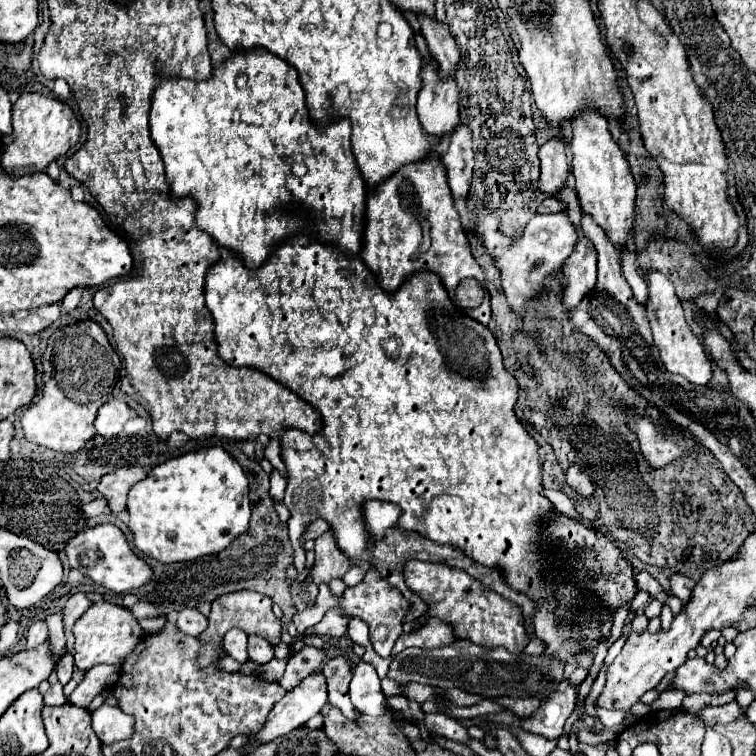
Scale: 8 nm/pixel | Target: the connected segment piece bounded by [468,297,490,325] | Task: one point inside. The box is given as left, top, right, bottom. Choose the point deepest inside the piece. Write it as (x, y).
(482, 314)

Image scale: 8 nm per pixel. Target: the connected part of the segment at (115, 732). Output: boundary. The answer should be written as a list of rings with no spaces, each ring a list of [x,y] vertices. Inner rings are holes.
[[[102,705],[92,711],[92,729],[104,745],[128,739],[134,733],[134,717],[126,715],[118,707]]]

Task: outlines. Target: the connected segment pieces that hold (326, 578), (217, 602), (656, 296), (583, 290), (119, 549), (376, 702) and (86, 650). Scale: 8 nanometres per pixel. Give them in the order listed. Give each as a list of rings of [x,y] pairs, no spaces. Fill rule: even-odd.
[[[326,531],[322,537],[318,537],[314,547],[314,567],[310,571],[310,575],[304,581],[292,581],[292,589],[302,593],[304,587],[312,581],[316,585],[320,583],[330,583],[332,579],[340,579],[348,569],[350,569],[350,561],[342,555],[342,551],[336,547],[336,541],[332,537],[330,531]]]
[[[234,591],[230,595],[222,595],[222,597],[214,599],[214,603],[212,603],[212,609],[210,609],[210,625],[200,635],[200,639],[206,645],[212,645],[212,647],[202,647],[200,649],[200,653],[198,653],[198,665],[200,667],[208,667],[216,659],[216,655],[214,655],[216,647],[214,645],[220,645],[224,633],[228,629],[232,629],[232,627],[238,627],[244,633],[258,633],[258,635],[266,637],[272,647],[276,647],[282,641],[282,623],[272,613],[272,599],[268,595],[256,593],[256,591]]]
[[[642,269],[642,277],[648,283],[648,301],[644,307],[646,307],[646,317],[650,319],[654,343],[660,351],[660,361],[668,371],[686,377],[694,385],[708,385],[712,379],[712,361],[704,353],[700,339],[692,333],[692,329],[686,323],[684,309],[680,299],[674,293],[672,281],[654,269]]]
[[[582,237],[576,245],[576,251],[568,257],[564,265],[564,305],[568,309],[574,309],[586,293],[596,285],[596,261],[598,255],[594,251],[594,245]]]
[[[96,525],[80,531],[76,537],[68,541],[66,555],[72,569],[82,571],[98,585],[104,585],[106,589],[116,593],[140,589],[146,583],[150,583],[150,579],[154,579],[152,567],[130,549],[124,533],[116,525]]]
[[[360,661],[354,669],[354,677],[350,683],[350,699],[354,707],[372,717],[390,715],[390,708],[384,703],[384,693],[380,687],[380,679],[372,665]]]
[[[98,601],[94,603],[74,625],[74,637],[76,637],[76,647],[74,647],[74,665],[80,671],[88,671],[94,665],[106,663],[106,665],[122,665],[126,655],[134,651],[136,643],[142,639],[144,629],[136,621],[130,609],[108,603],[108,601]]]

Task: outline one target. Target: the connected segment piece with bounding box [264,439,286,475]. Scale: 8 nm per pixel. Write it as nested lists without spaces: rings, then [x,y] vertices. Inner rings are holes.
[[[270,439],[264,447],[264,457],[272,463],[274,469],[278,469],[282,475],[286,475],[286,467],[284,467],[284,461],[280,457],[280,443],[276,439]]]

